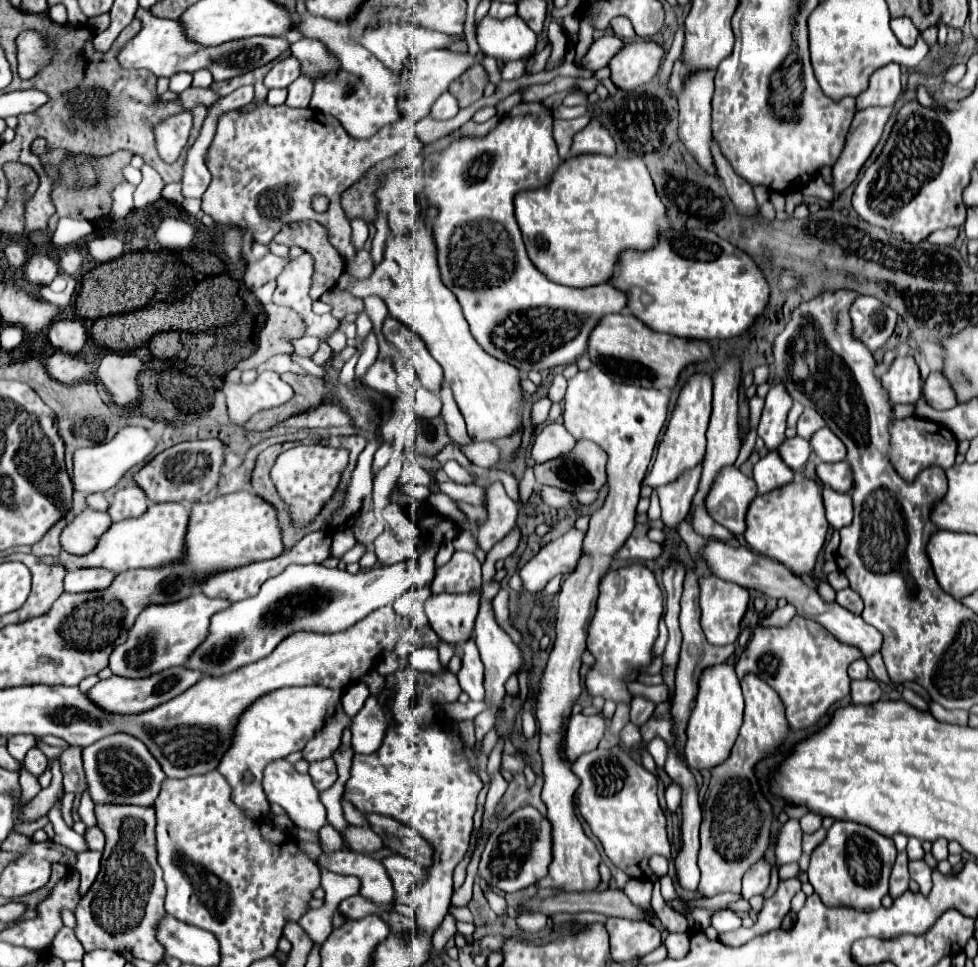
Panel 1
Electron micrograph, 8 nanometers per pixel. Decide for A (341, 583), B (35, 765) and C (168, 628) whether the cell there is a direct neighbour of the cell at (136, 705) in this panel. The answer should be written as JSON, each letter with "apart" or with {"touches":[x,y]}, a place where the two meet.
{"A":{"touches":[194,670]},"B":"apart","C":{"touches":[149,675]}}

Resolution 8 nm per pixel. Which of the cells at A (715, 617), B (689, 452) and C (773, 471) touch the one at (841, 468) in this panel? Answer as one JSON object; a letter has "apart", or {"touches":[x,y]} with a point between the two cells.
{"A":"apart","B":"apart","C":"apart"}

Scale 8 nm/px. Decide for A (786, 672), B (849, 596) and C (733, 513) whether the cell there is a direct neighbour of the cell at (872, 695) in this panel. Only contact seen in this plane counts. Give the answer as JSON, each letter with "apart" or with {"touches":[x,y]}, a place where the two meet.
{"A":{"touches":[850,688]},"B":"apart","C":"apart"}

